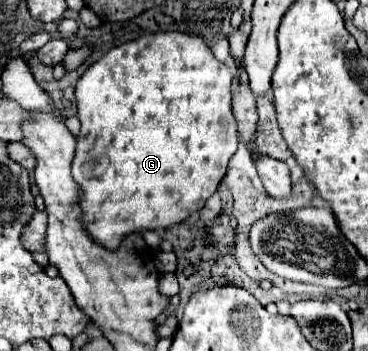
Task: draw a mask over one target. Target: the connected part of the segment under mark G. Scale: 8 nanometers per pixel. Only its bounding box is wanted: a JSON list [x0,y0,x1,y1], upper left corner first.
[72,32,238,248]

